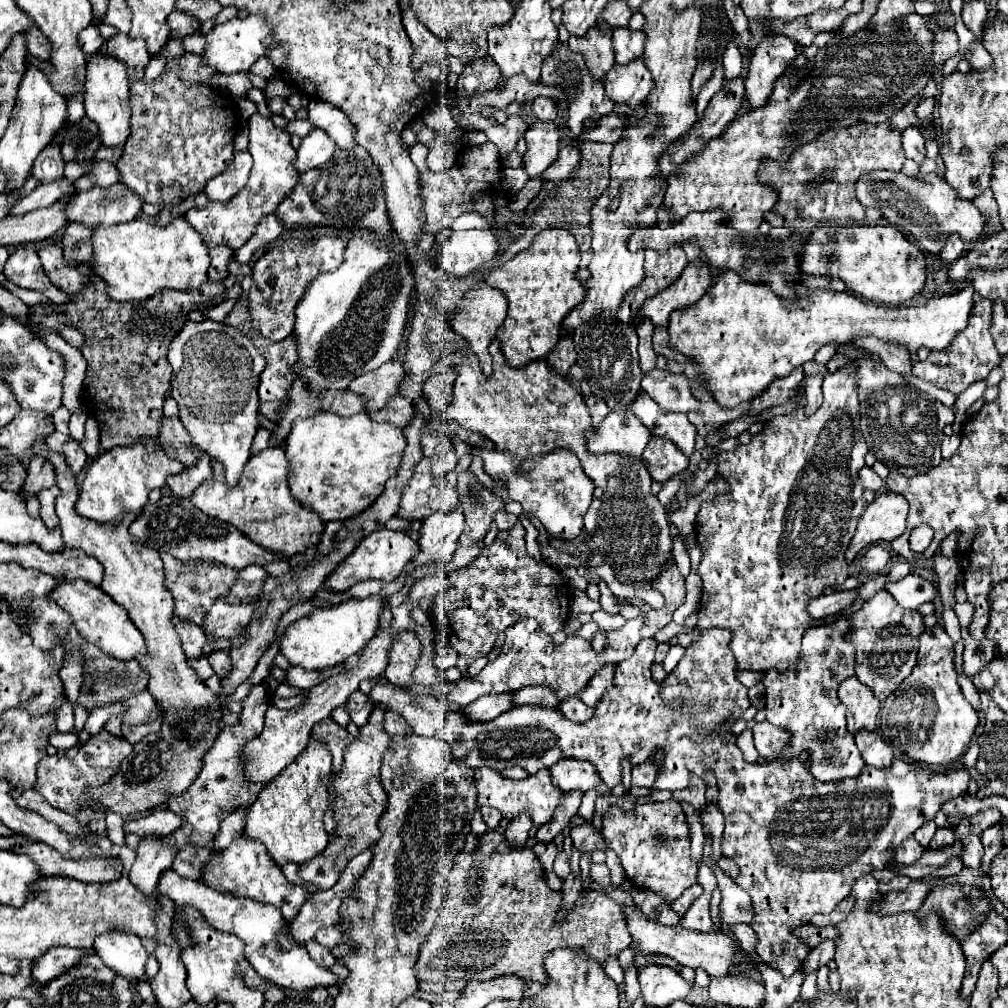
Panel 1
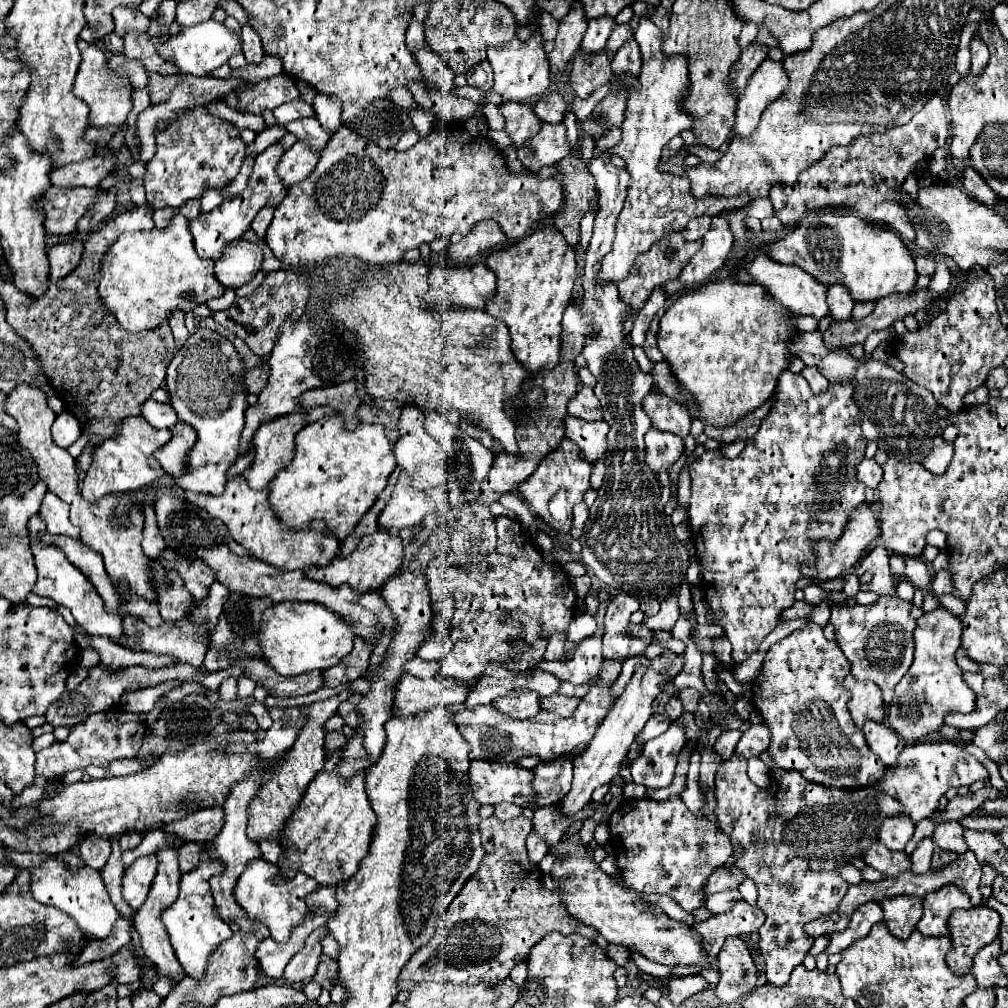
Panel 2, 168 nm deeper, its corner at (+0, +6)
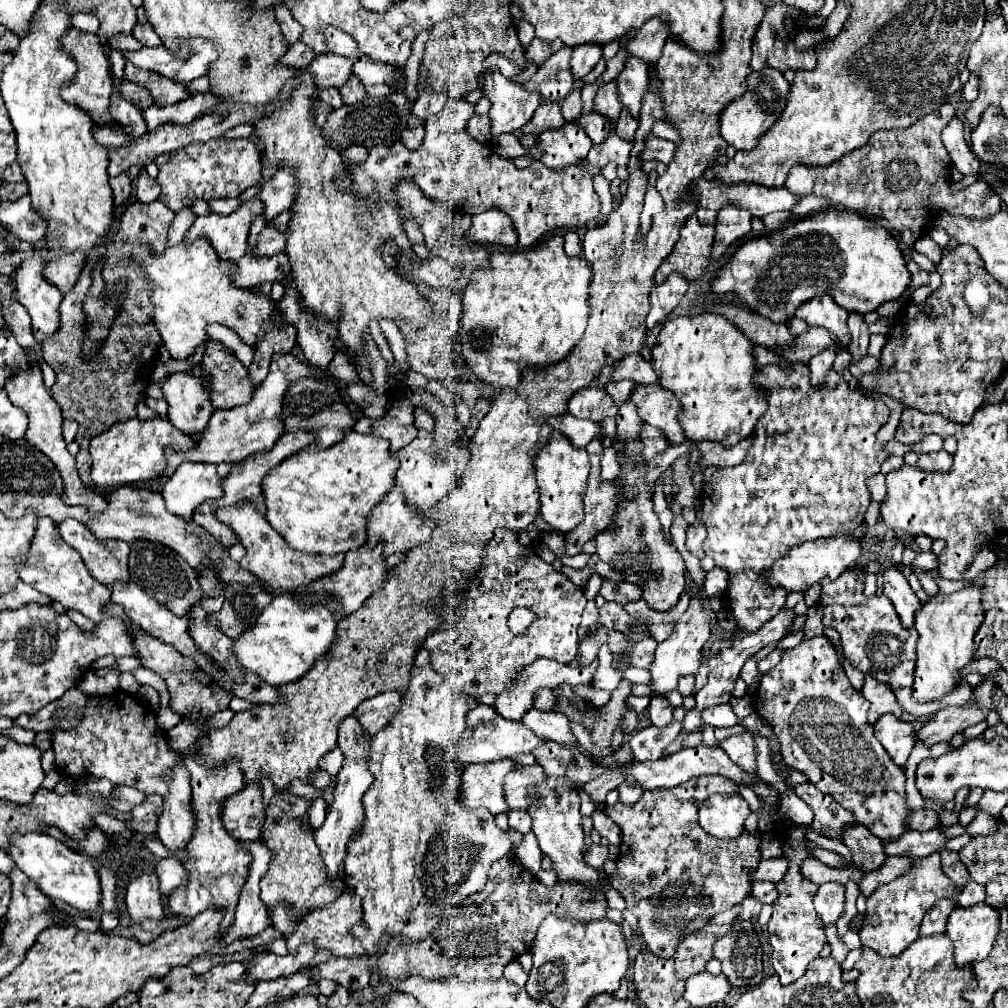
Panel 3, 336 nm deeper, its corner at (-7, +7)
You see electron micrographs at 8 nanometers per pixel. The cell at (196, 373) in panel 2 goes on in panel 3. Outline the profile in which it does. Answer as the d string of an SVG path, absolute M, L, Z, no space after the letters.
M181 464L161 494L171 514L191 520L199 504L221 498L221 478L215 474L213 464Z

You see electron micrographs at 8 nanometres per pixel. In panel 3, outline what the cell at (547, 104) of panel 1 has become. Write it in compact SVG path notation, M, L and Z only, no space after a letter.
M573 90L561 104L561 110L563 110L563 116L565 116L565 122L575 122L579 116L581 116L581 110L583 110L583 102L581 102L581 92L579 90Z

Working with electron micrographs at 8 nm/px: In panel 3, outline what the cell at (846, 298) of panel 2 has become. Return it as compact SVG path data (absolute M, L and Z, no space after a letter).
M851 314L849 316L849 330L851 330L851 364L857 364L867 356L867 346L869 346L869 330L867 324L863 322L863 316Z

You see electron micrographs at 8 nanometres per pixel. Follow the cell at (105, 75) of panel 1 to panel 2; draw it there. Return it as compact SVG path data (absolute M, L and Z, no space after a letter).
M80 39L80 53L82 63L74 83L74 95L88 103L90 107L90 125L92 127L118 127L126 121L128 113L132 111L132 83L122 77L118 71L108 67L108 59L104 51L96 43L86 43Z

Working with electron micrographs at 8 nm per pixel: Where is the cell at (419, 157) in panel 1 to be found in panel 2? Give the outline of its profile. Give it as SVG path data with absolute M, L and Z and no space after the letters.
M410 129L410 131L406 131L406 133L400 137L396 149L410 149L410 147L414 147L418 141L420 141L418 131L416 131L416 129Z

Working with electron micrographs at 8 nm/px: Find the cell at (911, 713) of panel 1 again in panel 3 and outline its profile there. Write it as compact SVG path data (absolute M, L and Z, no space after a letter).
M975 584L955 594L931 596L925 604L917 608L915 630L919 634L919 640L917 640L915 686L913 686L915 700L931 702L955 690L955 686L961 680L959 670L973 660L975 654L973 636L983 622L983 612L985 610L981 606L981 588Z

